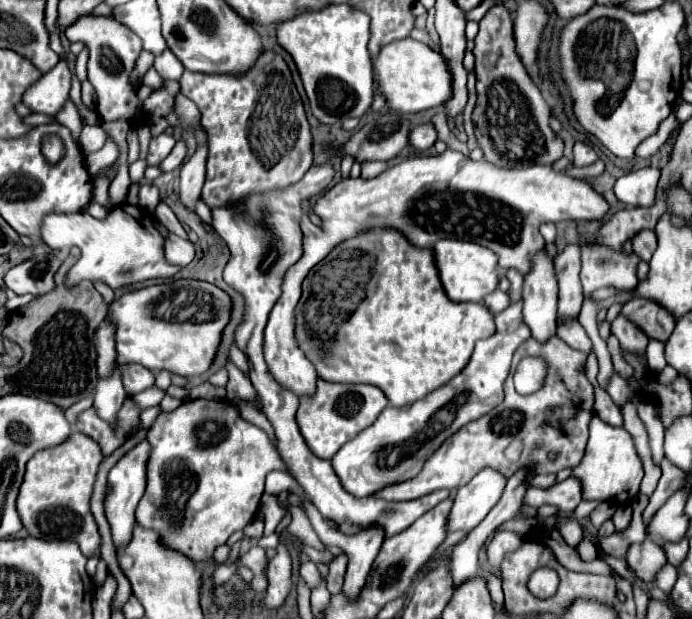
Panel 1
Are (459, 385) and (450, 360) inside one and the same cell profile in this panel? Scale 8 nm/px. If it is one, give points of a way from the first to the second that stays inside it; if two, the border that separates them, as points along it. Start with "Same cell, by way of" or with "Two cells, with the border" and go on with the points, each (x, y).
Two cells, with the border (422, 399), (434, 390), (439, 390), (444, 384), (450, 382), (454, 376), (457, 376), (468, 365), (475, 348), (475, 343), (478, 340), (484, 339)

